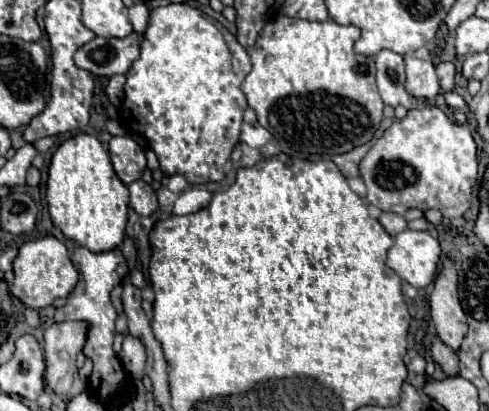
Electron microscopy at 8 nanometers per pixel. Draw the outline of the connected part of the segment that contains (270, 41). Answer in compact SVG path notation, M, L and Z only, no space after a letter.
M275 17L269 21L253 47L253 69L241 83L249 107L255 109L257 121L277 139L279 145L305 155L337 155L371 141L383 119L383 101L375 87L373 57L357 55L353 43L359 39L357 27L345 27L335 21L311 23L293 17Z

